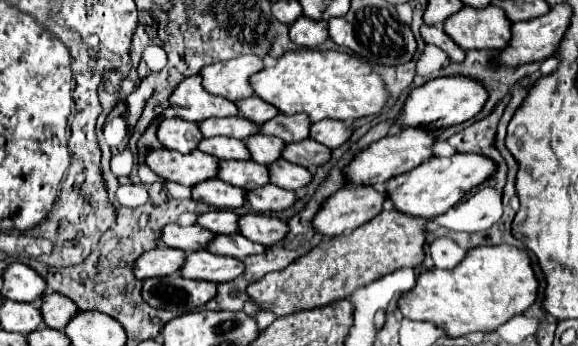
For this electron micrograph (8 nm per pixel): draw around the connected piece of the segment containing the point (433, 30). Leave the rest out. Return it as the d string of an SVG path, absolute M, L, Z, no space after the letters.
M422 25L420 35L422 35L424 43L432 43L432 45L440 47L450 57L450 61L454 61L454 63L464 61L464 51L444 33L442 27L438 27L438 25Z

